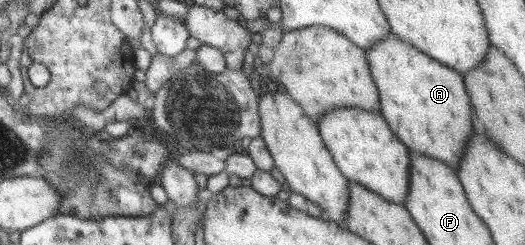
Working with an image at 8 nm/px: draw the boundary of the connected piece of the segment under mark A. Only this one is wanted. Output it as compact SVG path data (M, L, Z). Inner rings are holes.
M391 33L363 51L378 90L379 111L389 129L410 151L440 160L455 170L461 150L473 133L463 75Z

